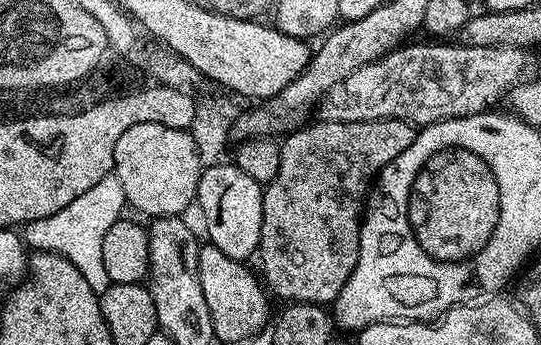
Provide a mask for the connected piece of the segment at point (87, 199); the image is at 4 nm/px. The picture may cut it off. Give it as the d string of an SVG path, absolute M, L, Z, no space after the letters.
M112 175L97 183L97 187L89 187L89 191L77 195L69 207L61 207L61 211L53 211L53 215L45 215L45 219L28 221L25 226L26 244L32 250L56 253L69 259L95 293L104 293L112 283L105 272L105 262L101 260L101 243L105 243L109 227L124 216L126 205L125 191L121 191L121 183Z

